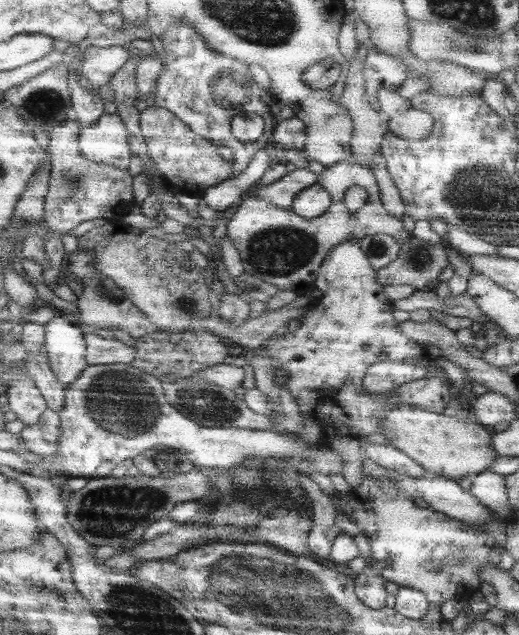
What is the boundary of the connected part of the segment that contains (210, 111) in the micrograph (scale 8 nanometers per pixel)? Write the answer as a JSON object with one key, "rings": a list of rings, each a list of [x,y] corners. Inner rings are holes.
{"rings":[[[179,22],[171,26],[163,36],[166,55],[165,67],[159,78],[157,93],[152,101],[167,108],[187,122],[196,134],[214,142],[217,146],[228,146],[233,151],[235,174],[242,174],[253,162],[254,156],[273,141],[279,121],[264,104],[264,88],[254,80],[247,64],[232,56],[224,56],[209,47],[208,40],[192,24]],[[240,113],[258,113],[267,120],[265,136],[257,142],[242,142],[233,134],[233,120]]]}

